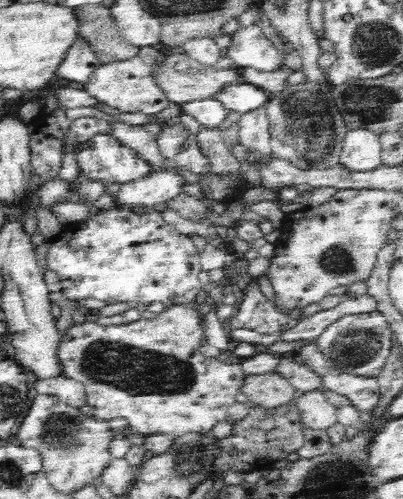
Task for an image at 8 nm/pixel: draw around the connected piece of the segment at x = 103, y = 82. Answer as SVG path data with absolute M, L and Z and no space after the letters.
M141 47L138 53L129 60L101 65L91 75L91 80L85 84L84 90L96 101L107 104L121 114L159 114L169 106L169 97L161 84L157 81L159 71L162 71L164 62L174 54L167 50L157 50L153 47Z

